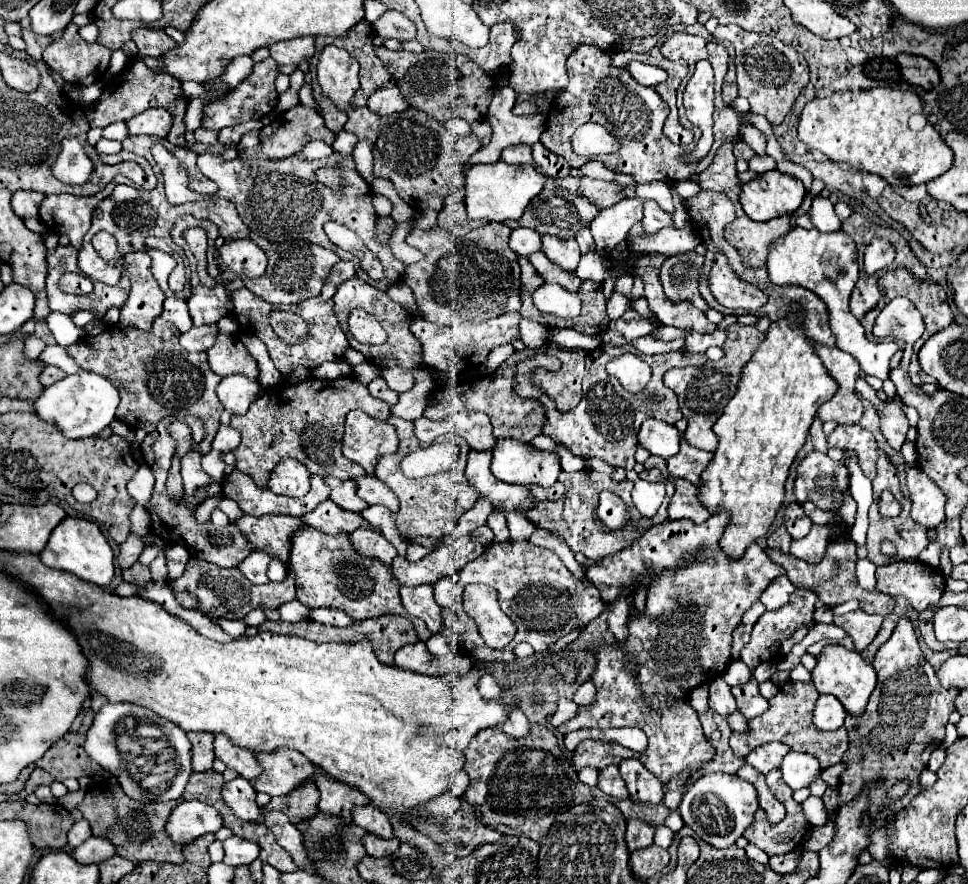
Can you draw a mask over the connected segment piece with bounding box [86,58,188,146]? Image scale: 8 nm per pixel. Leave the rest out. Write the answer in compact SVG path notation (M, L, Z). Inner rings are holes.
M136 58L108 88L104 88L102 96L92 104L92 110L86 114L88 122L92 128L106 128L112 122L118 120L130 120L132 116L152 108L152 106L160 106L166 108L172 116L174 116L174 126L172 126L167 139L174 146L186 146L184 140L184 114L188 108L188 98L182 94L180 82L172 76L162 76L162 74L154 74L140 58Z

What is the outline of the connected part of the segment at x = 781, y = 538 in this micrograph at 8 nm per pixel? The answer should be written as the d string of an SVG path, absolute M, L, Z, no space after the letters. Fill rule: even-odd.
M780 526L780 528L778 528L776 532L772 532L770 538L768 538L768 546L770 546L772 550L780 550L780 552L788 552L788 550L790 550L790 542L792 542L792 538L790 538L786 526Z

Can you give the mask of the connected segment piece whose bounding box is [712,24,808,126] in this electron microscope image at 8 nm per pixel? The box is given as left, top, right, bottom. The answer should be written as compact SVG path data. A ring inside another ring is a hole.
M718 26L712 32L718 40L728 40L736 48L736 74L738 74L738 92L748 98L750 112L766 116L772 126L782 124L786 114L790 112L794 100L808 84L808 64L802 54L798 54L792 46L782 44L778 38L758 32L742 30L740 26Z

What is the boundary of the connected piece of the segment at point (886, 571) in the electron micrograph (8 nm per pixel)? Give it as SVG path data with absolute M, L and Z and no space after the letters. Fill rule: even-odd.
M898 561L876 568L876 588L894 598L903 596L918 612L922 612L940 600L944 578L932 566Z

